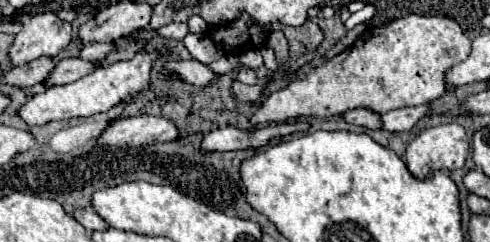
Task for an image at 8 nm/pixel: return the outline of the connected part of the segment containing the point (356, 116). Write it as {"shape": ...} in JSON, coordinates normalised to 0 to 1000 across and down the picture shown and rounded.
{"shape":[[[751,450],[706,459],[698,475],[698,492],[706,508],[722,508],[722,517],[735,517],[735,525],[747,525],[747,533],[776,533],[776,475],[763,467],[763,459],[751,459]]]}

